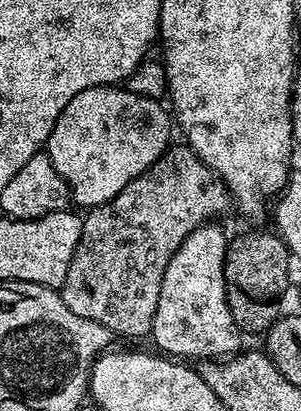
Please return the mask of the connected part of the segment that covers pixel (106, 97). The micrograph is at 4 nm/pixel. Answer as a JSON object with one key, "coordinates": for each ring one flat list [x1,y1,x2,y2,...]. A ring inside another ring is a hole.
{"coordinates":[[120,85,90,87,66,103,54,131,50,131,46,152,58,175,66,179,75,204,77,201,90,210,114,199,126,183,138,179,168,152,174,121,169,110,160,105,159,100,136,95]]}

